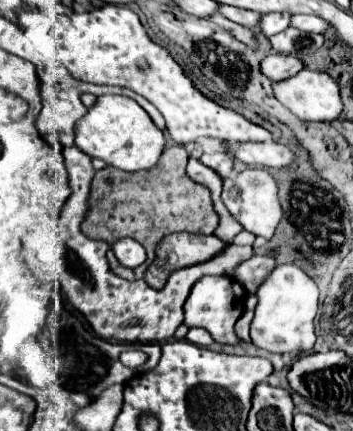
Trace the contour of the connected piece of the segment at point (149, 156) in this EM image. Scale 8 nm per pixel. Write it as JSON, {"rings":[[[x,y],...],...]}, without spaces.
{"rings":[[[100,96],[88,110],[86,118],[76,124],[76,146],[92,158],[104,160],[108,166],[116,166],[126,172],[154,168],[166,138],[152,118],[128,96]]]}

